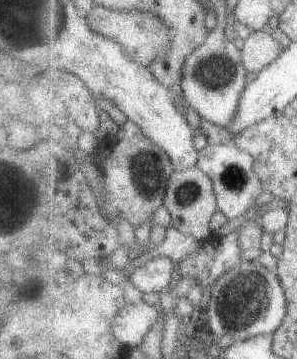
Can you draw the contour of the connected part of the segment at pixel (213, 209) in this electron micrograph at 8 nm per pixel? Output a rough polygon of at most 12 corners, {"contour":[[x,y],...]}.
{"contour":[[175,171],[165,206],[173,227],[200,242],[220,210],[213,178]]}

